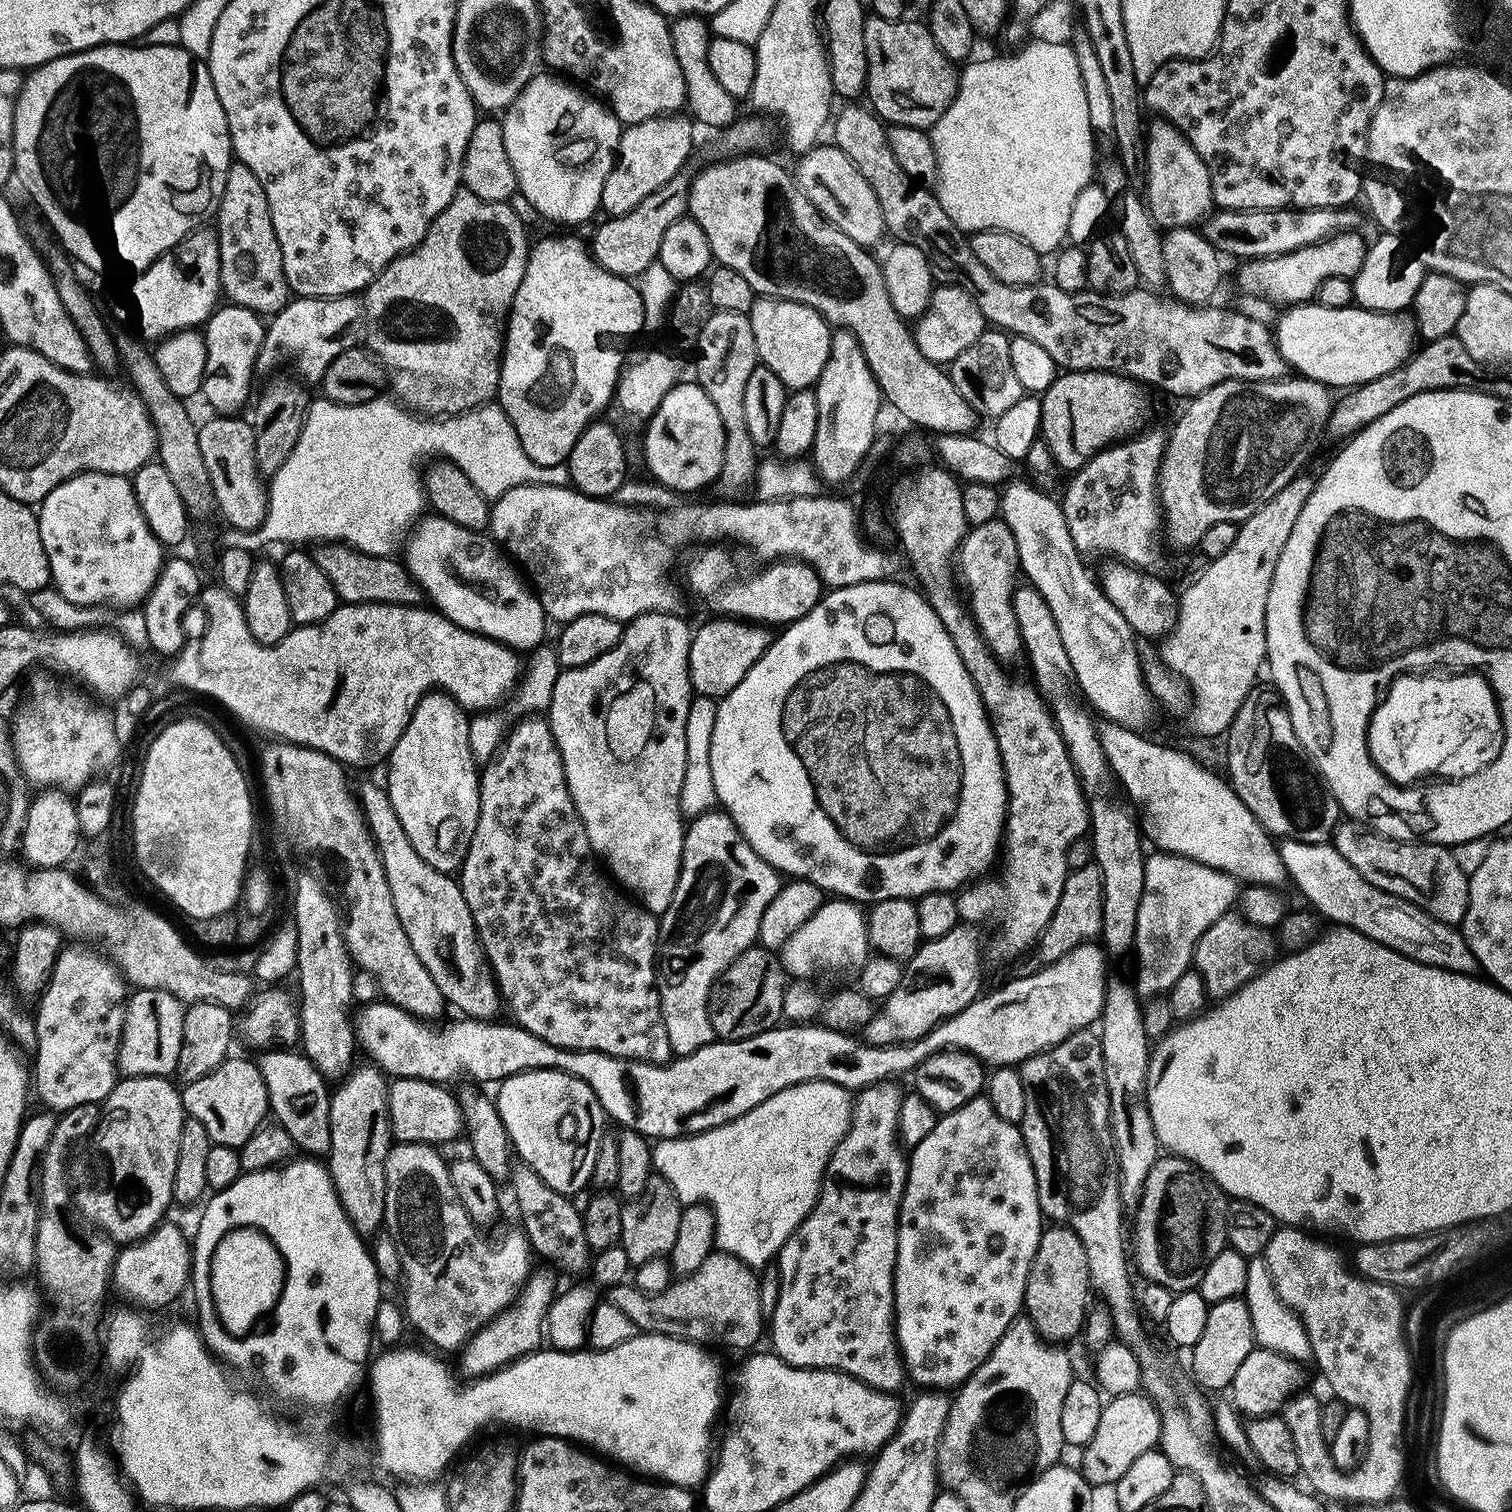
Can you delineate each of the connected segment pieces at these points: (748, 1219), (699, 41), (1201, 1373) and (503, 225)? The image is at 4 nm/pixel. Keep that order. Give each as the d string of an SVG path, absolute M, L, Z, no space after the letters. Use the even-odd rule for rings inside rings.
M806 1081L804 1084L792 1085L788 1089L766 1098L760 1105L754 1106L748 1113L742 1114L736 1120L727 1124L718 1125L705 1132L685 1135L679 1139L661 1139L652 1148L652 1166L659 1175L664 1176L666 1182L673 1188L674 1194L684 1206L699 1204L701 1202L711 1208L716 1219L716 1243L715 1247L721 1252L728 1252L731 1256L741 1260L753 1270L759 1270L763 1264L768 1264L777 1259L778 1253L784 1244L794 1234L798 1225L807 1218L808 1213L816 1206L816 1198L820 1195L820 1182L824 1179L824 1168L832 1157L832 1151L836 1149L836 1143L844 1137L848 1129L850 1119L850 1096L845 1089L828 1081Z
M689 14L675 17L671 21L670 27L674 42L674 54L678 58L678 66L682 66L682 78L686 82L684 95L691 119L697 125L705 124L708 128L716 128L715 130L723 130L729 124L735 124L738 119L737 97L726 94L726 90L722 90L718 78L714 78L708 65L709 21L703 15Z
M1243 1298L1227 1300L1211 1305L1206 1318L1206 1327L1202 1329L1202 1338L1190 1350L1192 1356L1192 1376L1204 1388L1227 1389L1232 1383L1238 1366L1246 1362L1246 1354L1254 1347L1250 1310ZM1204 1387L1204 1388L1203 1388Z
M467 190L457 191L454 199L448 203L446 210L442 210L442 214L438 214L438 218L434 218L434 222L430 226L430 230L422 238L422 242L417 244L411 252L403 252L401 256L396 256L393 260L388 263L384 269L376 275L372 281L368 284L366 291L362 296L362 315L366 321L366 347L368 351L377 358L386 369L386 384L390 389L392 387L391 395L395 397L397 401L403 407L411 410L416 414L427 414L432 418L447 418L449 416L458 416L462 412L471 412L473 408L481 407L489 402L495 401L497 399L498 393L500 391L500 361L504 355L504 338L506 335L506 325L508 323L508 313L512 311L512 299L514 294L518 290L518 286L522 282L522 274L526 270L526 262L528 261L528 250L530 247L530 239L528 240L528 234L530 234L529 229L525 227L522 222L518 220L518 215L511 209L508 202L499 200L498 202L490 202L489 200L483 200L478 198L478 194Z

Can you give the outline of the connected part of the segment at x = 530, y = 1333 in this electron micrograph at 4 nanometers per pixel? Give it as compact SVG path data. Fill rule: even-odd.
M533 1271L529 1275L528 1281L524 1283L524 1287L520 1290L520 1295L516 1297L515 1304L508 1309L507 1312L496 1317L486 1328L481 1328L475 1336L472 1337L468 1347L468 1364L472 1364L473 1372L478 1373L483 1378L507 1365L509 1362L519 1360L521 1356L527 1356L541 1347L541 1342L546 1336L547 1312L552 1300L558 1295L558 1287L556 1288L556 1280L548 1272Z

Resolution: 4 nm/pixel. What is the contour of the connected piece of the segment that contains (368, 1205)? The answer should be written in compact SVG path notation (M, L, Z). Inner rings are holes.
M357 1067L339 1081L337 1092L333 1091L329 1102L330 1146L326 1155L328 1175L336 1188L346 1218L362 1238L372 1238L381 1231L384 1222L384 1199L386 1198L386 1174L384 1160L388 1157L390 1133L386 1111L386 1076L380 1068Z

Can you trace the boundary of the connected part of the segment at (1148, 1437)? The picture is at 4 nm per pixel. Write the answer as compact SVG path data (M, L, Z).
M1131 1392L1121 1396L1113 1396L1102 1410L1102 1418L1098 1418L1098 1430L1088 1444L1083 1445L1084 1468L1082 1475L1089 1485L1115 1485L1126 1470L1134 1462L1134 1458L1142 1458L1142 1454L1153 1451L1158 1444L1158 1415L1156 1405L1140 1392Z

